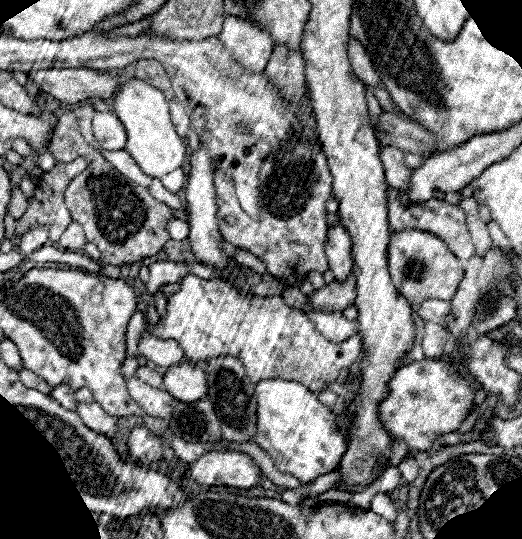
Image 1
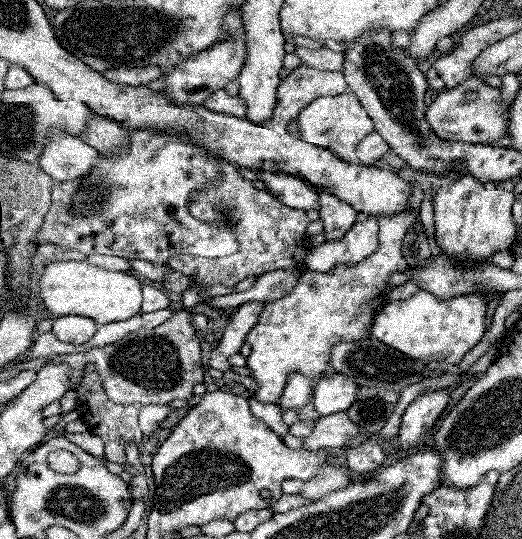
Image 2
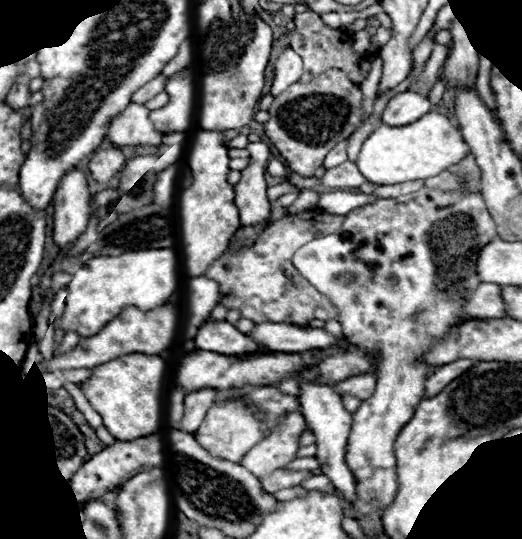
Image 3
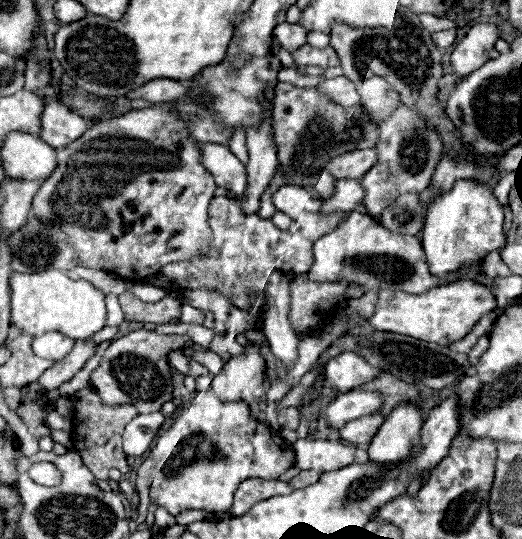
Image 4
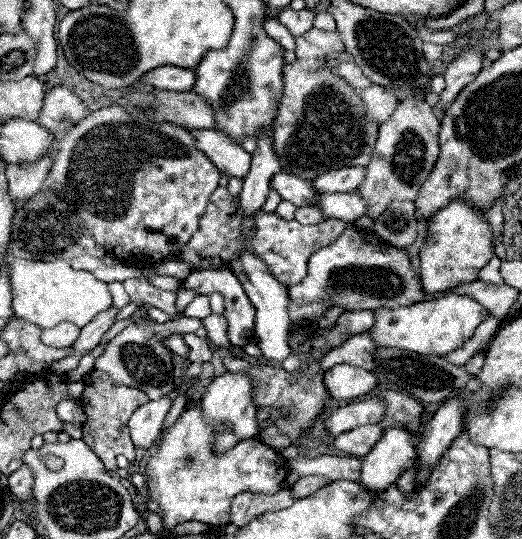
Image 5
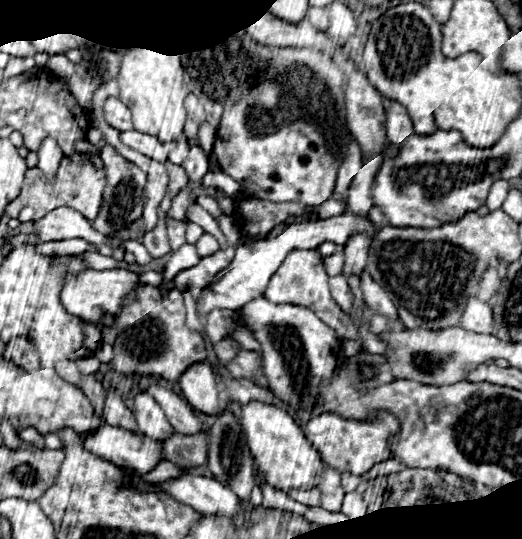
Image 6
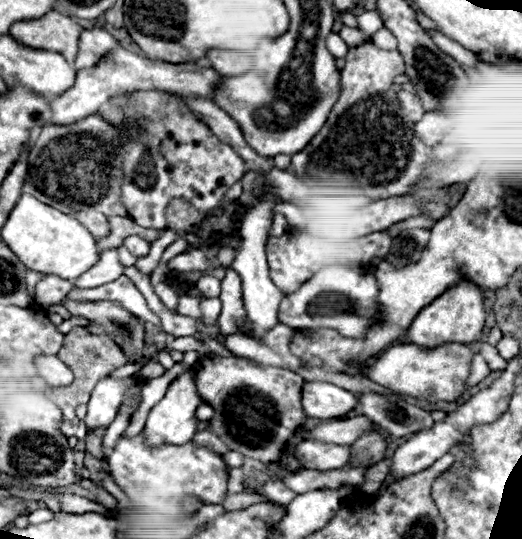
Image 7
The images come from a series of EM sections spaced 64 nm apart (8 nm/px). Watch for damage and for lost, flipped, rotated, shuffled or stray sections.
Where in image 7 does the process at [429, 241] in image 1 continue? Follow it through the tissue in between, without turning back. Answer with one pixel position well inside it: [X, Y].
[435, 125]

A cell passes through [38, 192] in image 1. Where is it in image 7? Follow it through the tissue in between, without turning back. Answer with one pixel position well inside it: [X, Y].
[92, 355]

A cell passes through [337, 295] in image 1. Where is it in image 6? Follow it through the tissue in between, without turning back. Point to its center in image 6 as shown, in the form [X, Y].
[356, 251]

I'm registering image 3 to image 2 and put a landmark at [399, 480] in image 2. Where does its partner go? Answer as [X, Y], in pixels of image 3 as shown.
[61, 155]

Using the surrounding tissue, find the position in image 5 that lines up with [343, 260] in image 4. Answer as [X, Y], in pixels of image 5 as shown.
[337, 273]

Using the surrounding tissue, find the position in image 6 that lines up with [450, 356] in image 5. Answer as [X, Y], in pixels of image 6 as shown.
[257, 470]

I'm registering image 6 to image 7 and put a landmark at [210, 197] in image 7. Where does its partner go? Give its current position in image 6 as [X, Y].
[280, 192]

